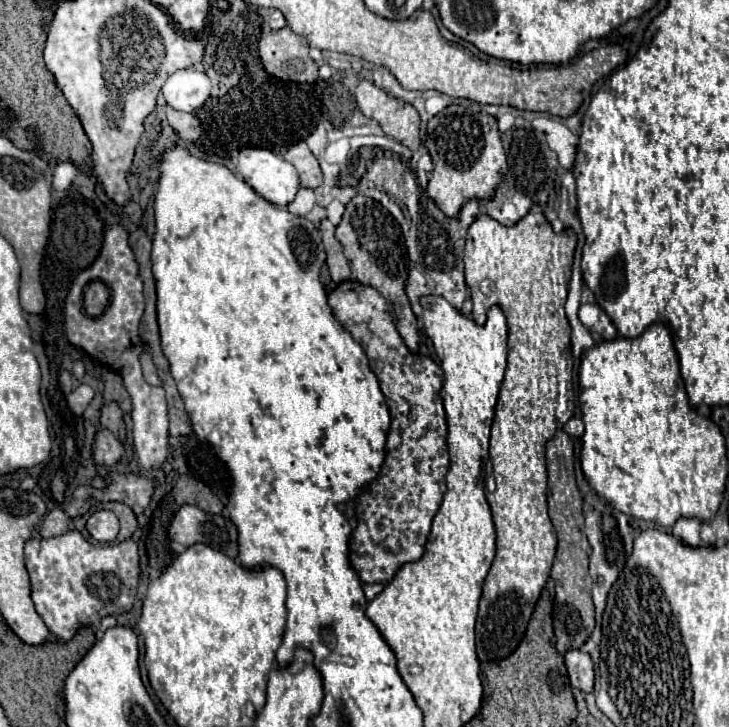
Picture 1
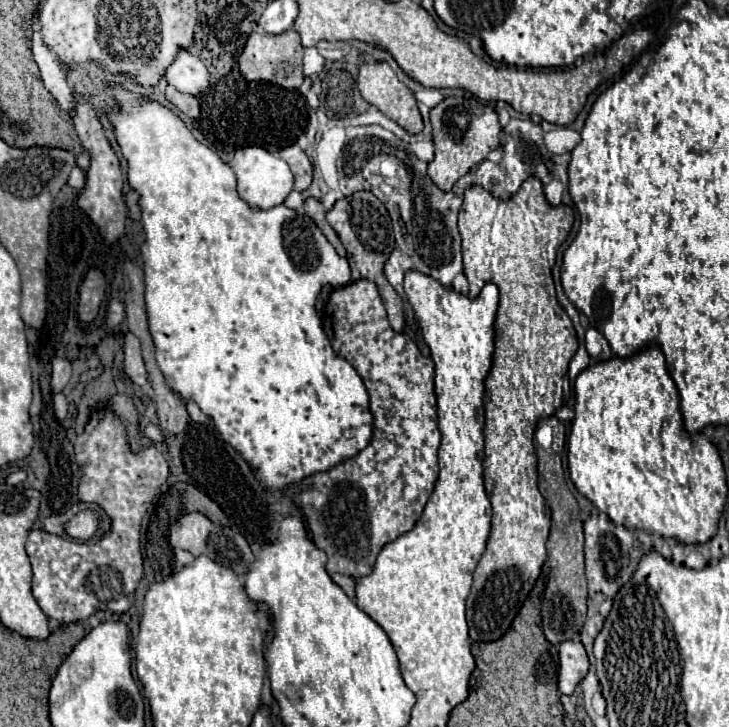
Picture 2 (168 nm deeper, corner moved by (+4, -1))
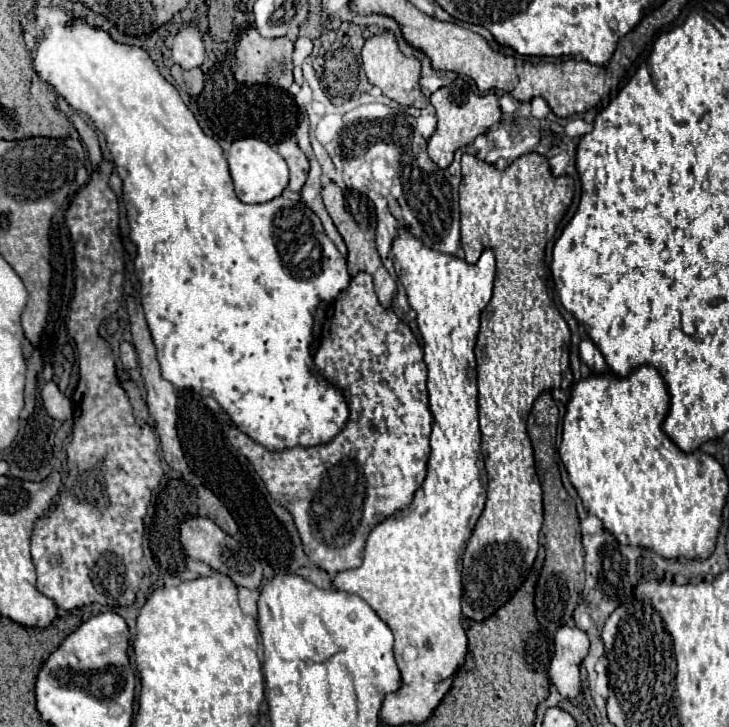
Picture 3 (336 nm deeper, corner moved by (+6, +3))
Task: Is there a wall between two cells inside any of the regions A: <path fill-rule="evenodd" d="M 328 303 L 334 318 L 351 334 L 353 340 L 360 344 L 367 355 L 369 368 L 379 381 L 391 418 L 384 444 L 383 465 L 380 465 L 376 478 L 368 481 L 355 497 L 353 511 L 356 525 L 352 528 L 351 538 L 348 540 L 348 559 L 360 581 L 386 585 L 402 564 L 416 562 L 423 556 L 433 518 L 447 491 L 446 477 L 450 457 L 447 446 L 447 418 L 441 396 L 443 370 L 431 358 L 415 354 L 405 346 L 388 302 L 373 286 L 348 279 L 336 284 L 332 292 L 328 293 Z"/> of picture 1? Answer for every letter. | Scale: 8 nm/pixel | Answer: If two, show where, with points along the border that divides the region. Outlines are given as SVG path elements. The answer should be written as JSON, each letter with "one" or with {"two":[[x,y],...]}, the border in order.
{"A":"one"}

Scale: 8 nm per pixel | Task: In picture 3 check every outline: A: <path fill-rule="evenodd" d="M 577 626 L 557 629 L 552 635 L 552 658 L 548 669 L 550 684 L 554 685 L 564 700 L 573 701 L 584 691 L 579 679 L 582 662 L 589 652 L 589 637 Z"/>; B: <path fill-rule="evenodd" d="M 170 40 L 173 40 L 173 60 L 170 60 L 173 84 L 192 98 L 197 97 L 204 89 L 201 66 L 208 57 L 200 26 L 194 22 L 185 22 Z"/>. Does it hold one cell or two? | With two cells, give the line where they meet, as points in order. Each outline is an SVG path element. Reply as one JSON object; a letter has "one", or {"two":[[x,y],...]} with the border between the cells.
{"A":"one","B":{"two":[[171,63],[177,63],[182,68],[200,67]]}}

